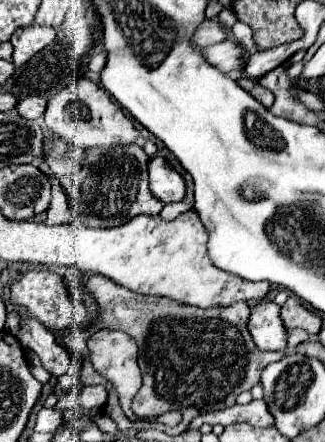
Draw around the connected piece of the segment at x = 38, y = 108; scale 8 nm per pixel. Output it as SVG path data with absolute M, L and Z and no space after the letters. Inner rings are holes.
M31 95L31 97L25 97L17 103L17 113L25 119L39 119L43 113L45 113L45 99L39 97L39 95Z

